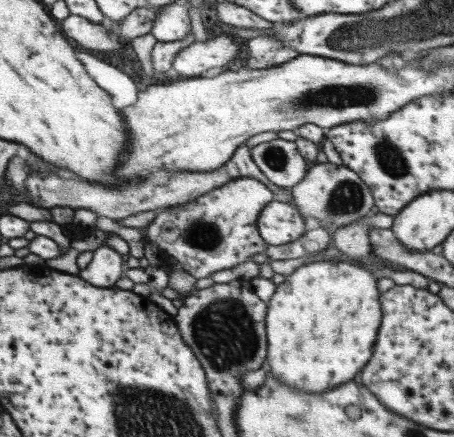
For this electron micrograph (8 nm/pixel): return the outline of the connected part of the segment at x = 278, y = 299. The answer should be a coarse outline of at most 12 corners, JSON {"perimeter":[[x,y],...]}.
{"perimeter":[[298,267],[268,302],[272,373],[324,393],[372,355],[377,279]]}

